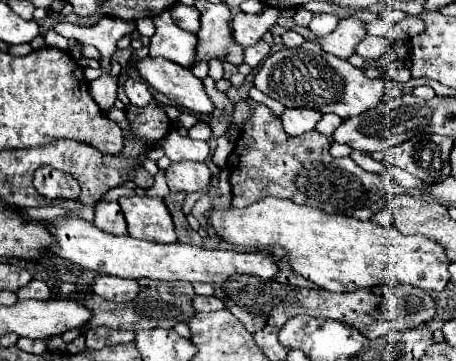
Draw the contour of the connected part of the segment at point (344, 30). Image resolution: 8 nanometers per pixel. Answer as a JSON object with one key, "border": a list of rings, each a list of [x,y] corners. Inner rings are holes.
{"border":[[[279,16],[277,19],[279,26],[300,33],[305,40],[312,41],[320,46],[326,52],[338,56],[338,58],[348,58],[354,54],[356,42],[366,34],[366,22],[360,18],[346,18],[338,22],[338,28],[321,38],[315,36],[308,28],[296,26],[291,17]]]}

